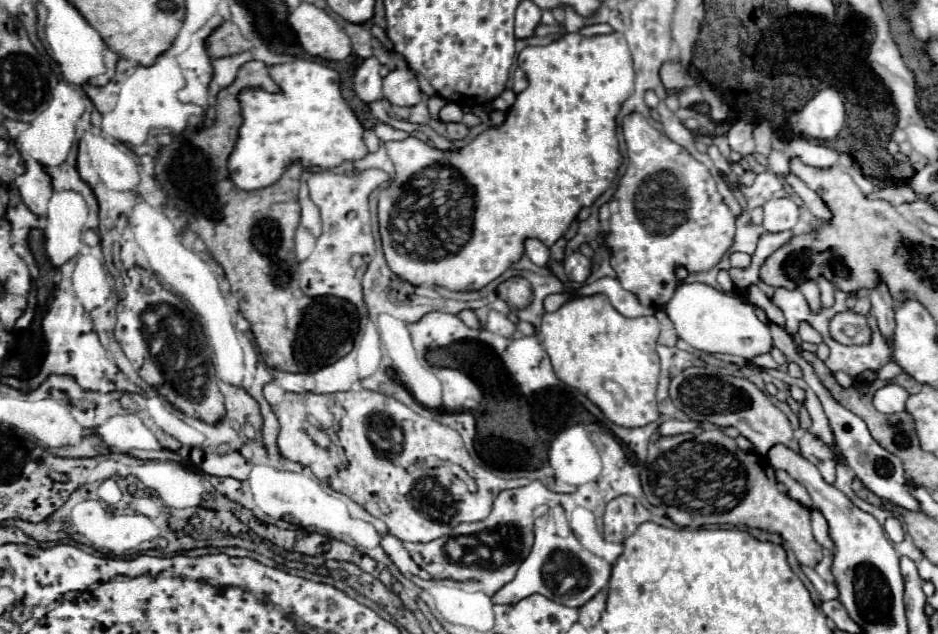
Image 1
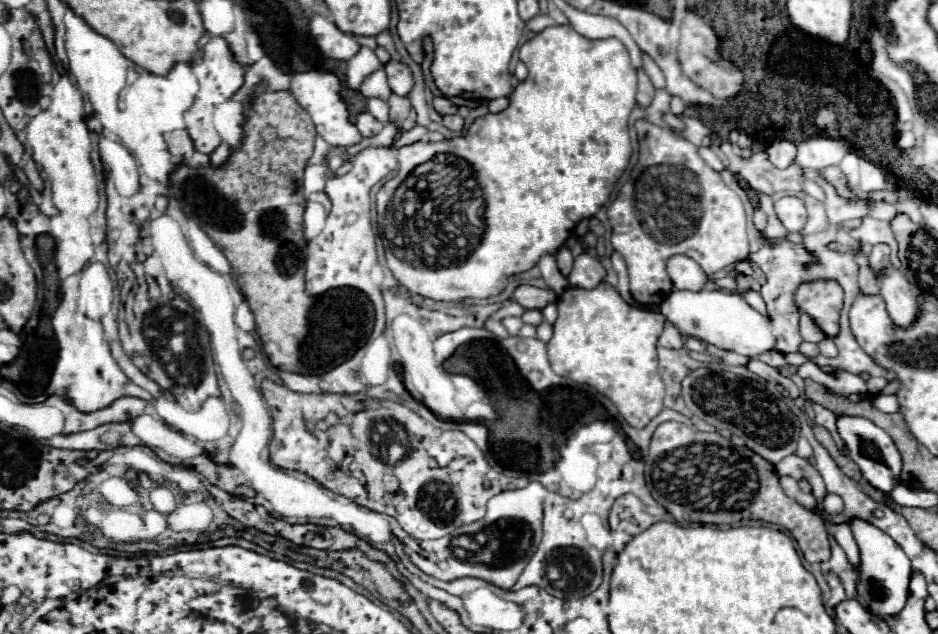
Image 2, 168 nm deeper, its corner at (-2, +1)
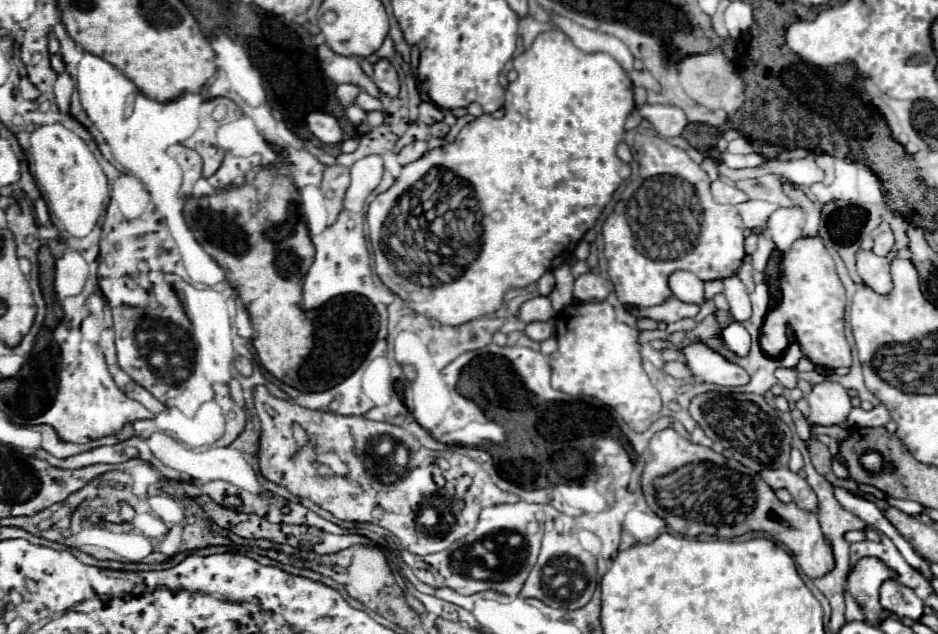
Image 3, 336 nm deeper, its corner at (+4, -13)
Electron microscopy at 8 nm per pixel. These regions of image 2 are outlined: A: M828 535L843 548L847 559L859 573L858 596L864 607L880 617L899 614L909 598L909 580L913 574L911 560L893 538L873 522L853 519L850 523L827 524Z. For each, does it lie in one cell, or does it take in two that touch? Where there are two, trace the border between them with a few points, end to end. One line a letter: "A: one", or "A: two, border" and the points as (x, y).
A: two, border (850, 523), (850, 530), (858, 546), (860, 571)

